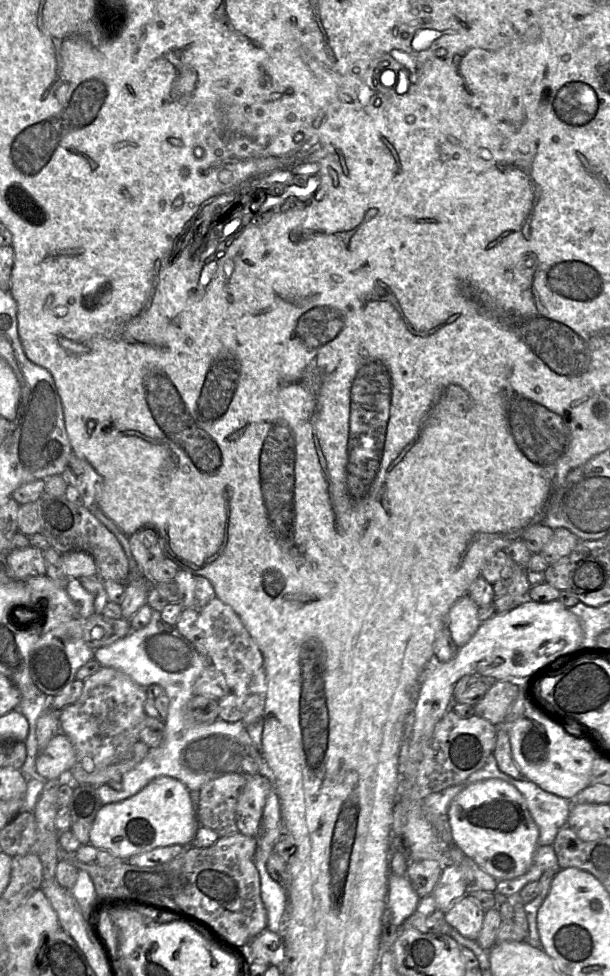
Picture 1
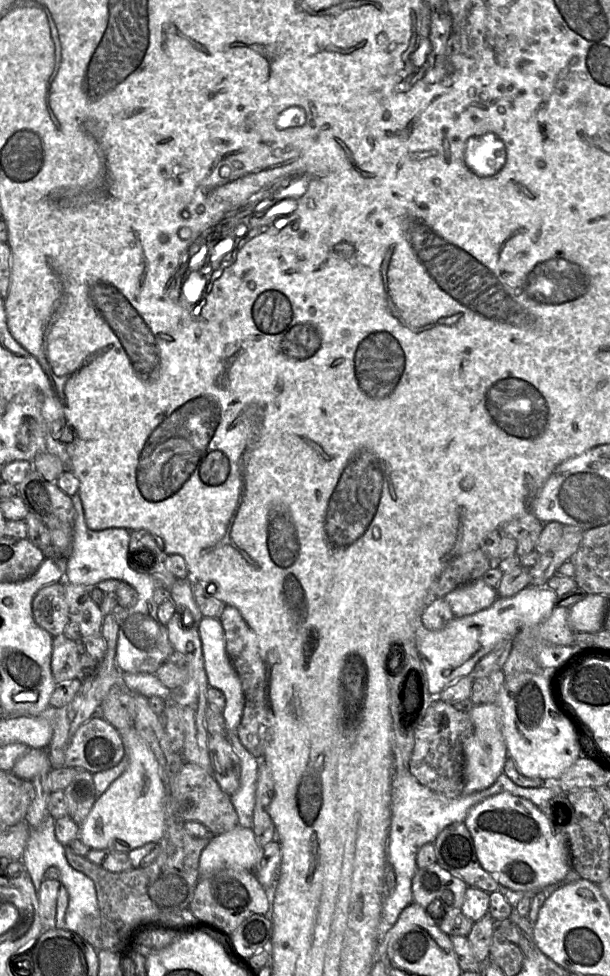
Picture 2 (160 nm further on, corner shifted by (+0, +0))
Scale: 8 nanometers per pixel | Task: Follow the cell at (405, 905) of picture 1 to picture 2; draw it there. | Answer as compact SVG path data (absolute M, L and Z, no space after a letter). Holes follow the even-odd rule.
M408 768L394 772L387 862L395 870L396 884L392 894L384 899L382 920L394 925L402 911L408 905L414 903L412 882L417 870L416 857L419 849L427 843L433 843L438 834L447 826L457 822L464 822L472 807L491 796L504 792L527 799L541 809L561 790L558 788L557 782L554 781L545 781L545 786L539 788L523 788L516 785L502 773L495 783L485 790L456 798L447 798L421 785Z

